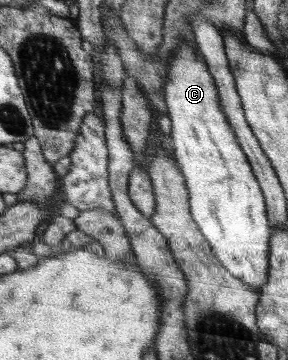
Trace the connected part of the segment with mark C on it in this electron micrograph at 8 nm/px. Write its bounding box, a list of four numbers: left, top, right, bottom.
[163,44,272,293]

